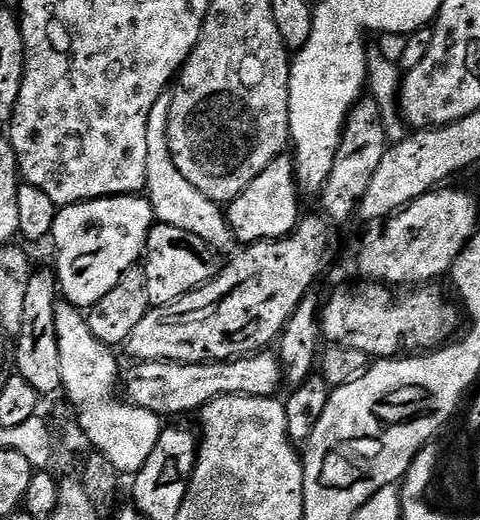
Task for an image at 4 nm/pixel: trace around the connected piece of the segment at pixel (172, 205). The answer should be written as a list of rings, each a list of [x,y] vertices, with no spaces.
[[[163,93],[153,104],[153,112],[149,112],[149,160],[147,161],[147,188],[145,197],[151,201],[151,211],[159,222],[169,224],[173,228],[185,228],[185,232],[193,232],[205,244],[212,248],[232,245],[231,225],[227,223],[226,213],[220,203],[206,198],[200,190],[193,188],[181,172],[173,164],[173,156],[169,148],[167,133],[169,132],[169,112],[171,111],[171,94]]]

